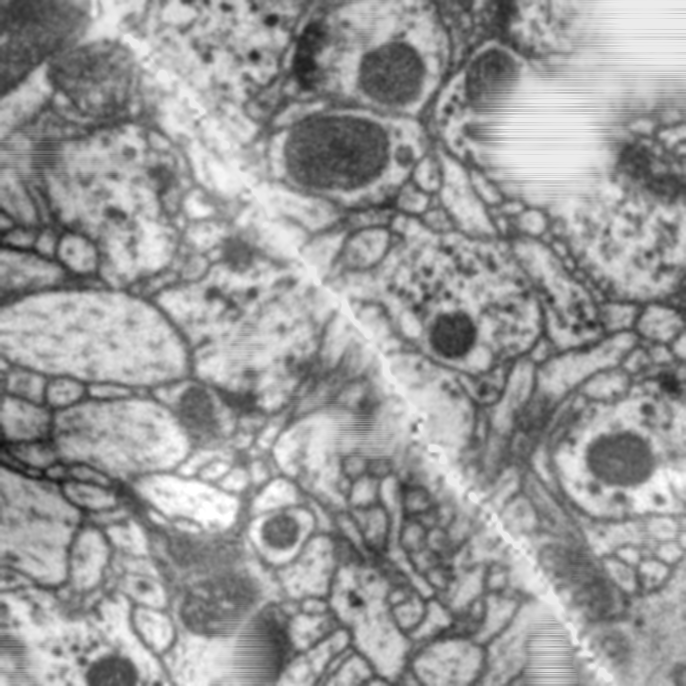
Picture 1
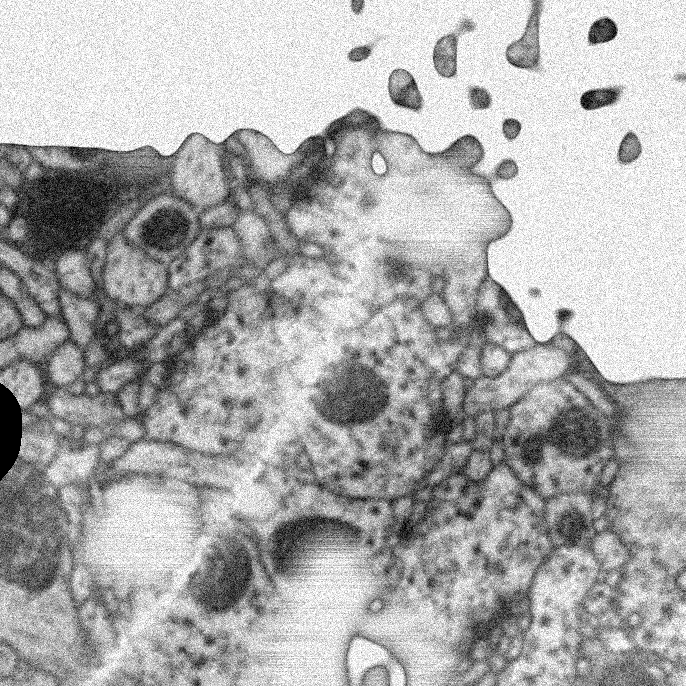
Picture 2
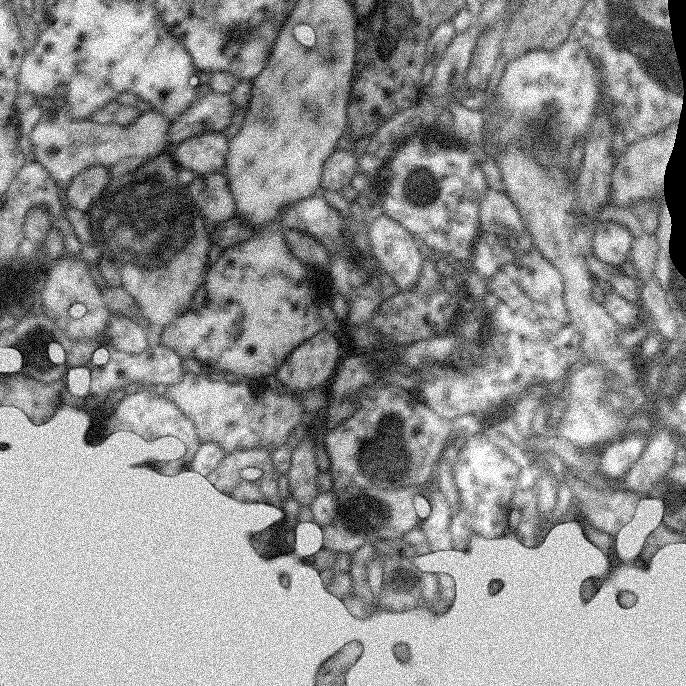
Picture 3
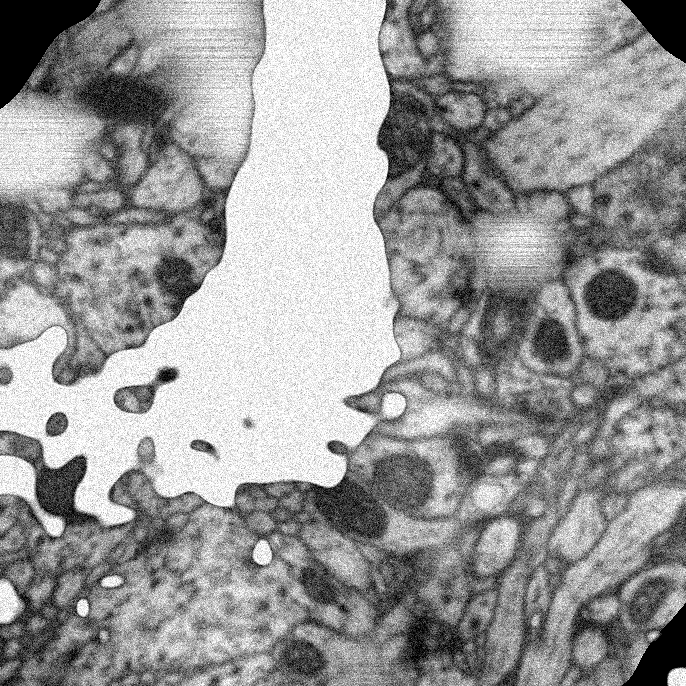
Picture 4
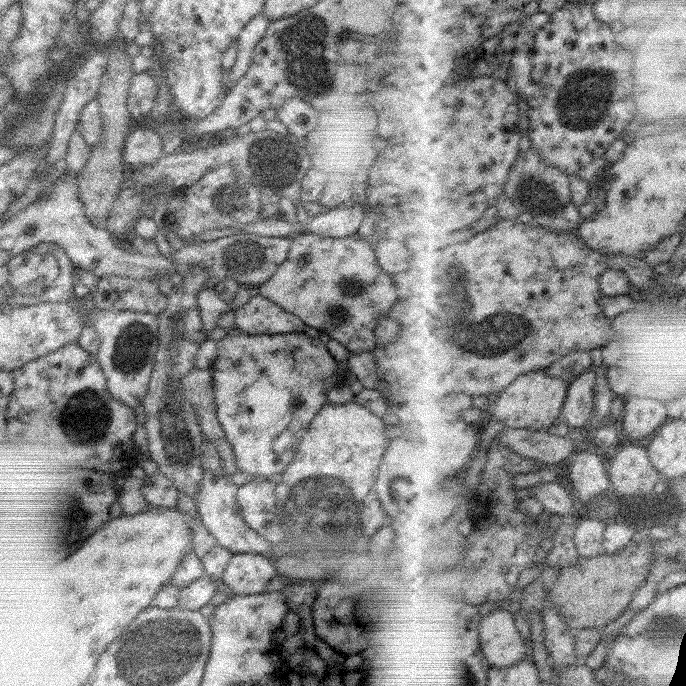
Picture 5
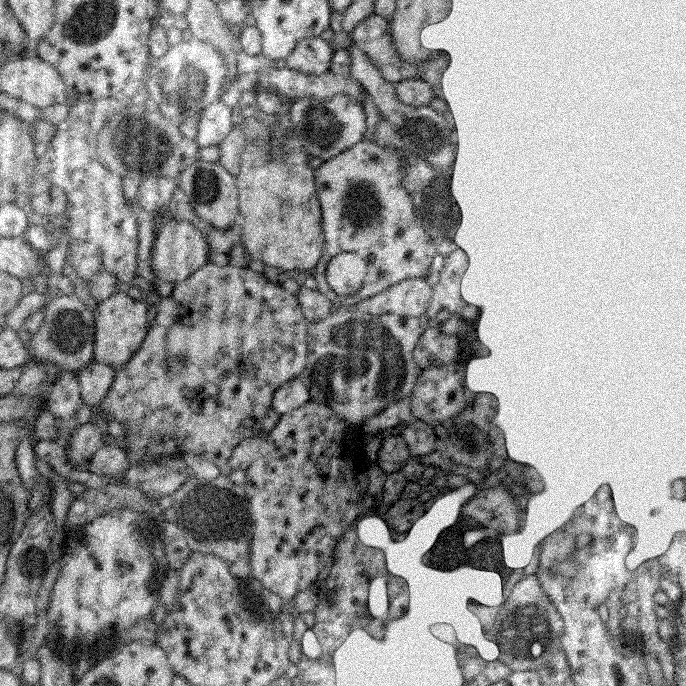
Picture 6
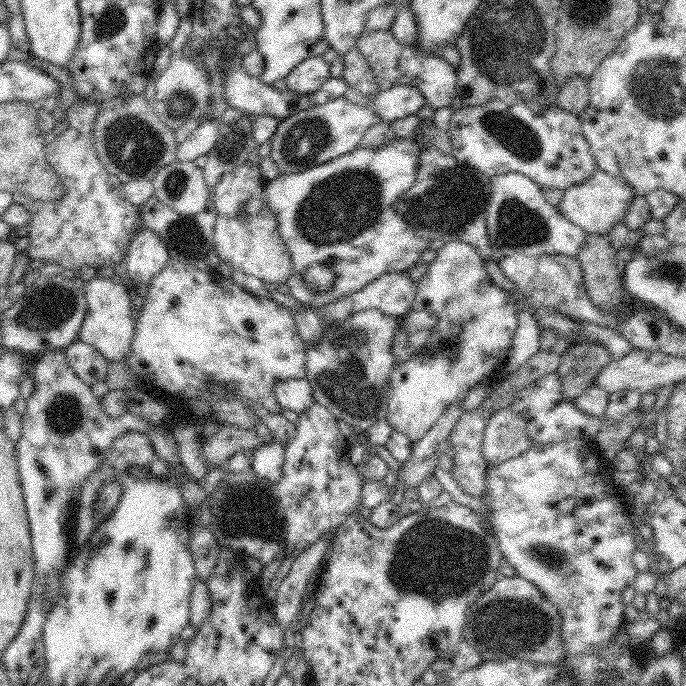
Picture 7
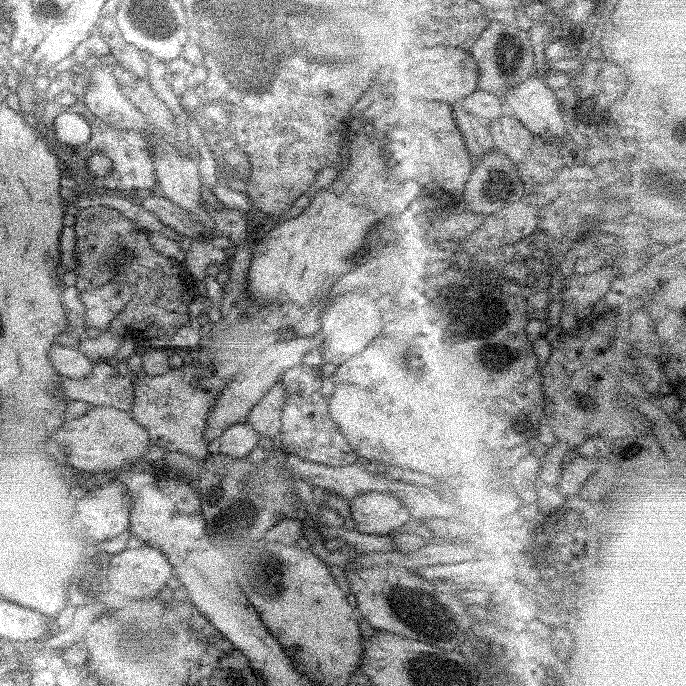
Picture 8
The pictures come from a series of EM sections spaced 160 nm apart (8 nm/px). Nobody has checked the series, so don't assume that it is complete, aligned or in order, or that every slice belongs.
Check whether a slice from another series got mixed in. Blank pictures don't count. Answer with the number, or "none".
8

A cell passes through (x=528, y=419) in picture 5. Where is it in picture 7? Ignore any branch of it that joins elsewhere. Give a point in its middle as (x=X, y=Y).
(x=110, y=324)

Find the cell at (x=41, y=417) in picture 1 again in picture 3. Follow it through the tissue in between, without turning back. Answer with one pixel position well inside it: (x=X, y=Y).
(x=67, y=147)

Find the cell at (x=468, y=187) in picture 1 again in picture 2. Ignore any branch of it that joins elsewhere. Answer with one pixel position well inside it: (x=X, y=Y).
(x=543, y=364)

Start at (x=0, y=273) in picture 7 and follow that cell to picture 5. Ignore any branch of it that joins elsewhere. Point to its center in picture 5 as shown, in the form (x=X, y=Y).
(x=630, y=472)

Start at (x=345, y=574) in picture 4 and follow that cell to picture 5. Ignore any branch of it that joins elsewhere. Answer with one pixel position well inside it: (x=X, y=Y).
(x=299, y=116)

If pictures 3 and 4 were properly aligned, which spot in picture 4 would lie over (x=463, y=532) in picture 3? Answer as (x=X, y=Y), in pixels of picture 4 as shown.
(x=429, y=594)

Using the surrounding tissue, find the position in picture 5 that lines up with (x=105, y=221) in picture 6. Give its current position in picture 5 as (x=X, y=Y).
(x=500, y=492)

